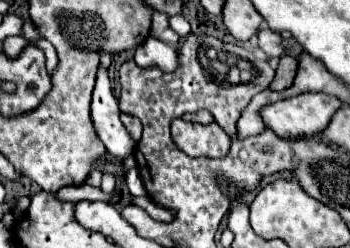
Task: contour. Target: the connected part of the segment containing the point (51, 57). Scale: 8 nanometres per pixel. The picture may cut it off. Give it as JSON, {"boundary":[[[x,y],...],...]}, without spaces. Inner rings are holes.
{"boundary":[[[43,38],[34,43],[43,50],[46,57],[46,69],[49,73],[52,73],[58,64],[58,57],[54,46]]]}

